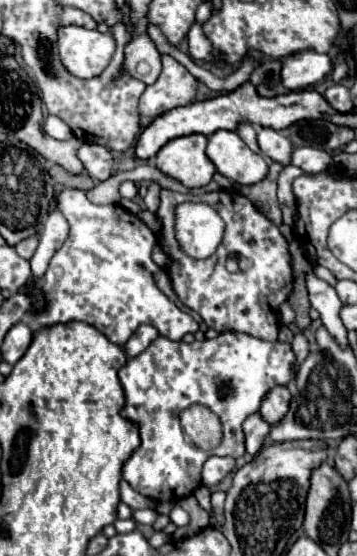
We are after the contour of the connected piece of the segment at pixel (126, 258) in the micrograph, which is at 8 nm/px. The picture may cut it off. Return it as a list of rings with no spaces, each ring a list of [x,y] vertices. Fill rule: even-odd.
[[[63,189],[57,195],[55,209],[65,215],[69,237],[53,255],[41,281],[39,289],[45,307],[31,315],[39,327],[83,321],[105,333],[105,337],[119,347],[123,347],[143,323],[153,325],[159,335],[171,341],[181,341],[185,333],[199,329],[193,317],[159,291],[153,279],[159,267],[151,259],[157,237],[137,215],[119,205],[95,205],[87,199],[85,191],[79,189]]]

